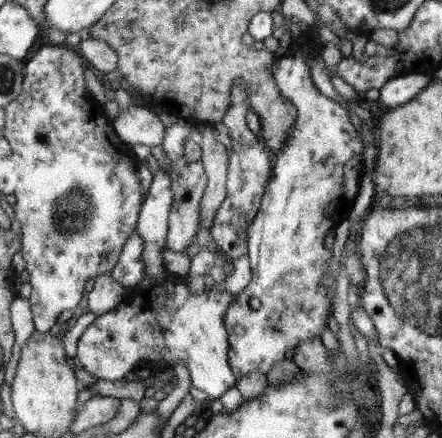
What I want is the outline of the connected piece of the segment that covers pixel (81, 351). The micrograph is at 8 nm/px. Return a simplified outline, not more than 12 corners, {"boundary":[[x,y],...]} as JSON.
{"boundary":[[170,184],[139,211],[145,276],[77,342],[91,376],[173,367],[220,399],[238,381],[225,313],[167,270]]}

